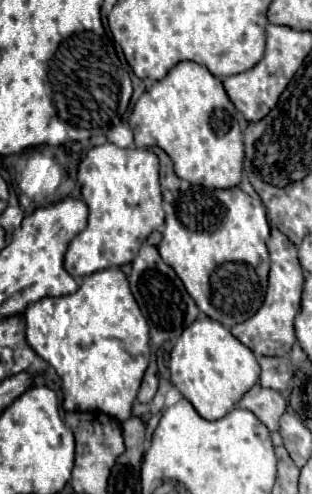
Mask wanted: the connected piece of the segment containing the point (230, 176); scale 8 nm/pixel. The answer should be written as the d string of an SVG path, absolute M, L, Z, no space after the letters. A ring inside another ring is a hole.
M181 61L177 63L163 79L155 81L151 87L145 89L145 93L135 103L129 125L135 135L135 145L141 145L141 125L149 127L149 135L155 139L155 145L161 147L173 161L175 173L189 181L199 183L209 189L229 189L239 185L241 171L243 171L243 131L239 123L239 111L229 101L223 83L219 77L211 75L211 71L199 63L193 61Z

